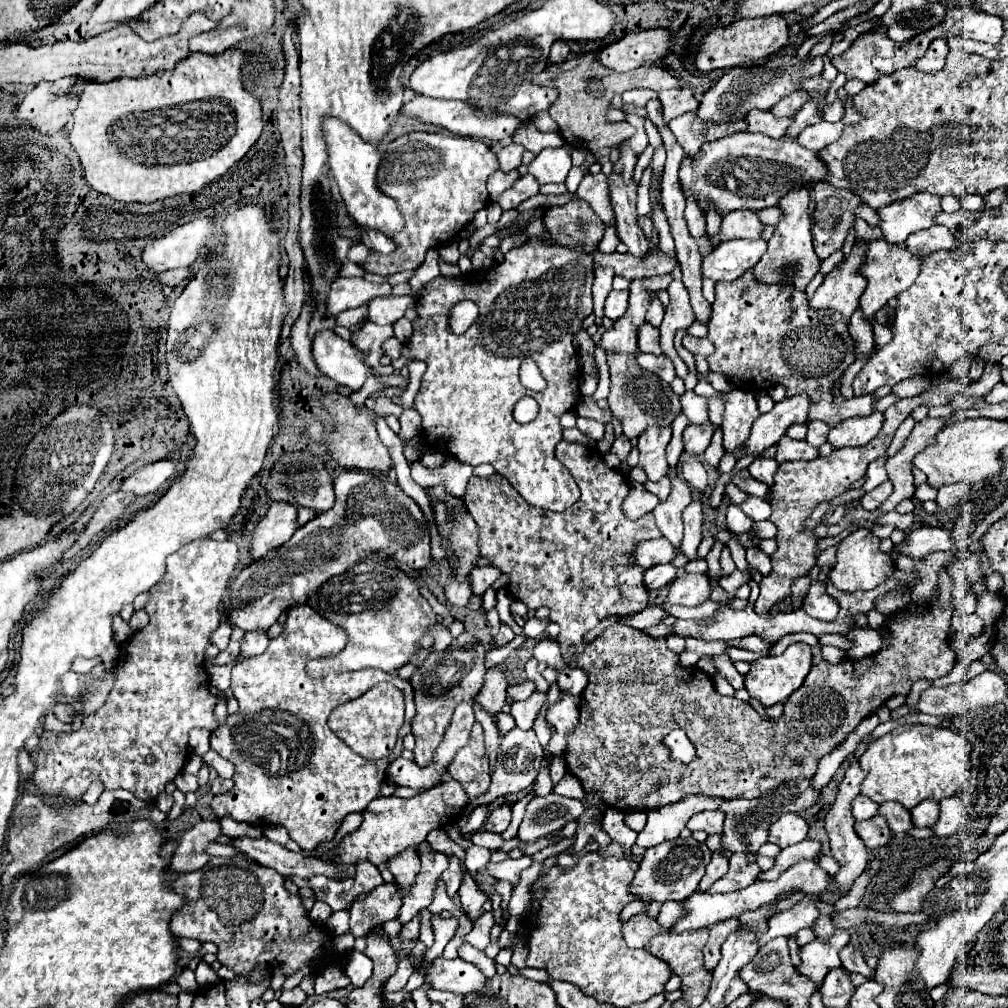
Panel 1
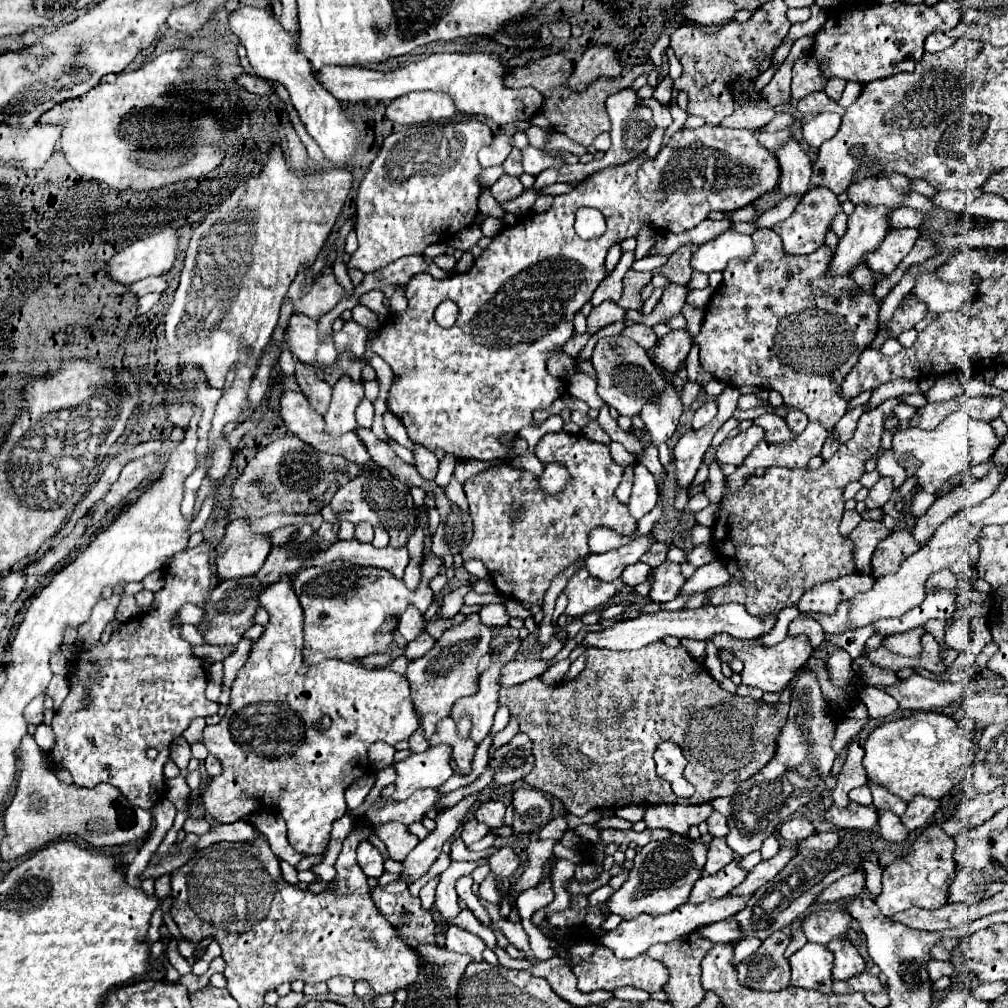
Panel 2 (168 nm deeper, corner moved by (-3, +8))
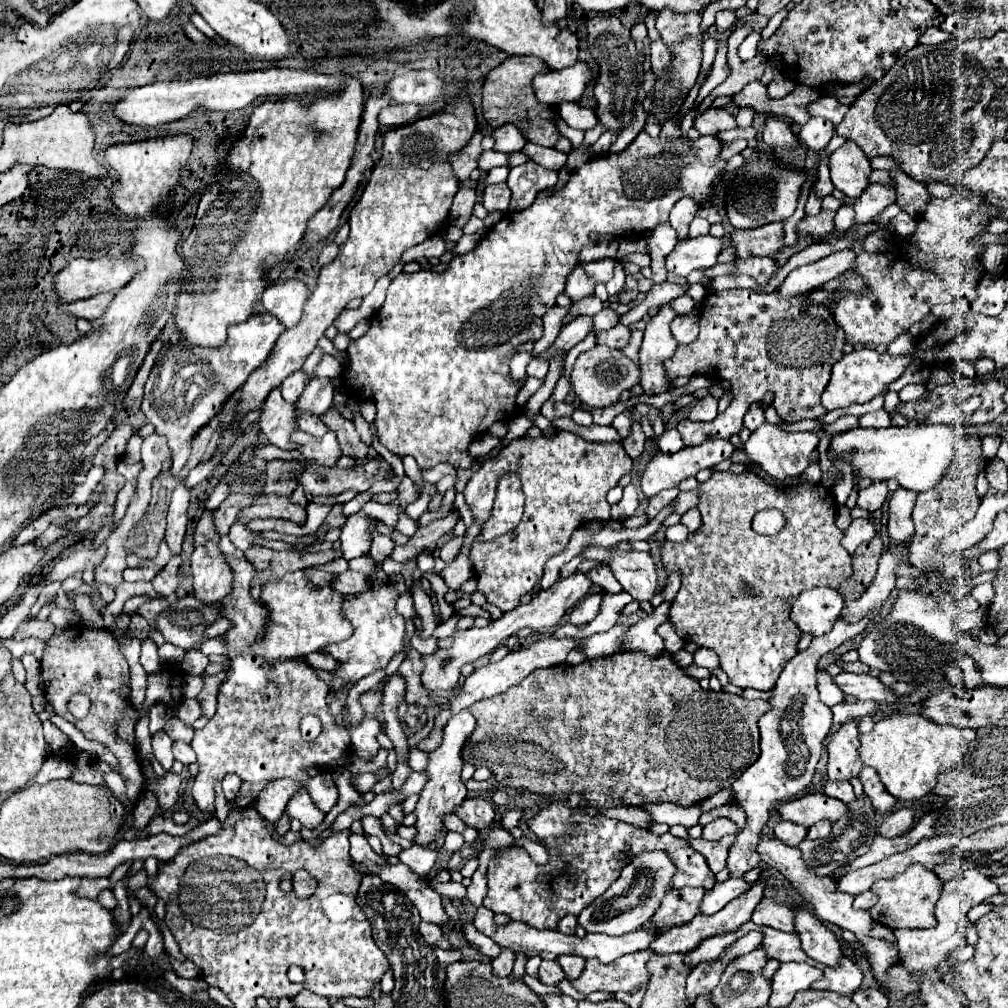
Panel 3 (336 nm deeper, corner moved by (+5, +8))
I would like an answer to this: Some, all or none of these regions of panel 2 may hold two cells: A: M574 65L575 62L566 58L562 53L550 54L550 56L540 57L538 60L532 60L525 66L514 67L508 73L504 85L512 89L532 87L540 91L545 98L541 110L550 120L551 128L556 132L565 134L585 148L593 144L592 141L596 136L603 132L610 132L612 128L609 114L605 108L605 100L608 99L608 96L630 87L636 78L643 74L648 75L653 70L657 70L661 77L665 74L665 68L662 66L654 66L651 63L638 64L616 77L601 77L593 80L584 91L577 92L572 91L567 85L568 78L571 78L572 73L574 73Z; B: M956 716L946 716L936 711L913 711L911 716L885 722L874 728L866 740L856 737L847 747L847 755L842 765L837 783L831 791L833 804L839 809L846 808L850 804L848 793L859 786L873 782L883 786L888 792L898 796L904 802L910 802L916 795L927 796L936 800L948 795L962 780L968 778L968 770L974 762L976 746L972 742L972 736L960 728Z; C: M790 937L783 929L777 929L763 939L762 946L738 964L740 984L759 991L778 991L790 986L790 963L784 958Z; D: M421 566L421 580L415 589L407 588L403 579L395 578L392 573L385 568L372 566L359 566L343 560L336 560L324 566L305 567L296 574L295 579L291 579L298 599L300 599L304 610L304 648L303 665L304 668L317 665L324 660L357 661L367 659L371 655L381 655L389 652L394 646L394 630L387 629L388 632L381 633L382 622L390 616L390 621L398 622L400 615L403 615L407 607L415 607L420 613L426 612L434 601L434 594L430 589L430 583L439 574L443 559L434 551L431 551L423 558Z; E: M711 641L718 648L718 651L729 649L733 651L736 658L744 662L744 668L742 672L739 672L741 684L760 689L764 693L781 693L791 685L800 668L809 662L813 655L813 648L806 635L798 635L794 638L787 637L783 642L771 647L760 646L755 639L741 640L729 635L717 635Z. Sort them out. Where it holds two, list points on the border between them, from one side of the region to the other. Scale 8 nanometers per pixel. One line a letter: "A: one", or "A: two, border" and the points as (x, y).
A: one
B: two, border (865, 740), (862, 765), (867, 782)
C: one
D: one
E: one

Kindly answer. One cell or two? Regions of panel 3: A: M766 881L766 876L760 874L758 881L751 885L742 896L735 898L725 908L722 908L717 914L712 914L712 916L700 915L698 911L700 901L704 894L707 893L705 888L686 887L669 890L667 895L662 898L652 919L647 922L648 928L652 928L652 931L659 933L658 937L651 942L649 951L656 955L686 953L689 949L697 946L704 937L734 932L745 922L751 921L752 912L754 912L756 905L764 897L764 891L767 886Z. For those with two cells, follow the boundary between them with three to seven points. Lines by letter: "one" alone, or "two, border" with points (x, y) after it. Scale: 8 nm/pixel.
A: two, border (699, 913), (689, 922), (670, 927), (659, 935)

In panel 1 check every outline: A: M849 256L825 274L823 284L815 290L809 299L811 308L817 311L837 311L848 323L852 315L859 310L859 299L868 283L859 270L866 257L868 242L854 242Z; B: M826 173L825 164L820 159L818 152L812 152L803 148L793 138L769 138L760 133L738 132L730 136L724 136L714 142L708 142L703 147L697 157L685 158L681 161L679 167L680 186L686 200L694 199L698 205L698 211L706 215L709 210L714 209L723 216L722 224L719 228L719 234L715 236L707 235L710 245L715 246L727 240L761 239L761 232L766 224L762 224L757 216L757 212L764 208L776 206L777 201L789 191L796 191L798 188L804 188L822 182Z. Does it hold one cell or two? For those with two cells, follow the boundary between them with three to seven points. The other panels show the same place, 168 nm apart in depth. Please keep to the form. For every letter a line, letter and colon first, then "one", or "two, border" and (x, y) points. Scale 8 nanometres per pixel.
A: one
B: two, border (756, 212), (748, 209), (736, 209), (722, 215)

